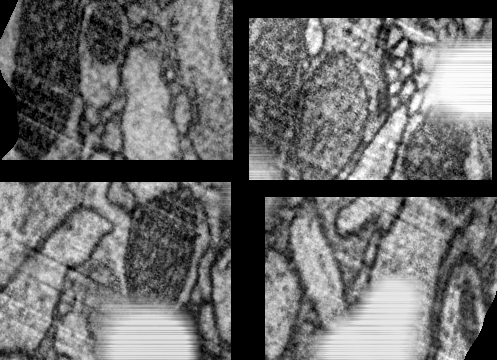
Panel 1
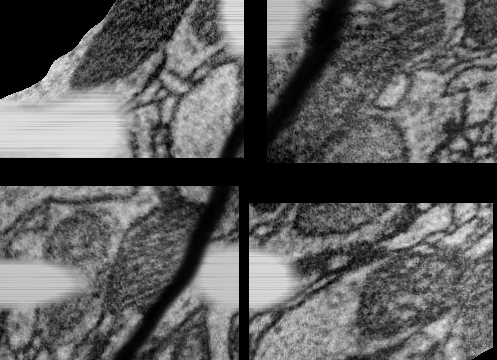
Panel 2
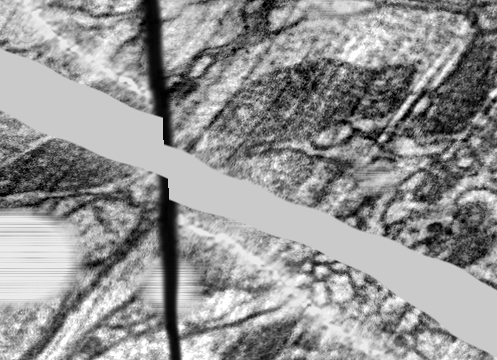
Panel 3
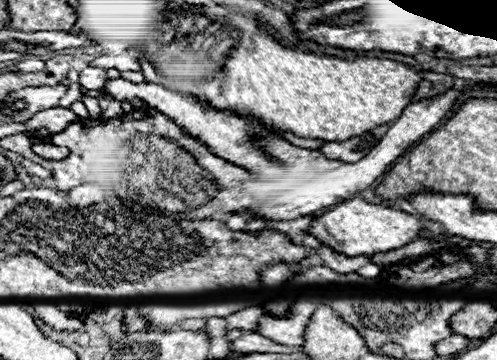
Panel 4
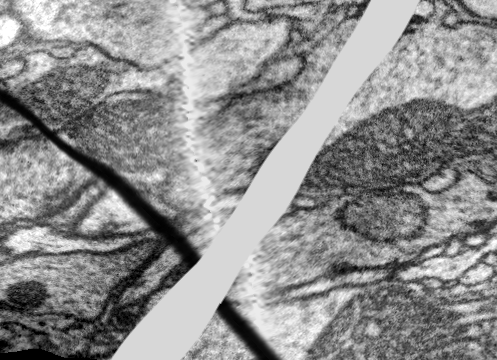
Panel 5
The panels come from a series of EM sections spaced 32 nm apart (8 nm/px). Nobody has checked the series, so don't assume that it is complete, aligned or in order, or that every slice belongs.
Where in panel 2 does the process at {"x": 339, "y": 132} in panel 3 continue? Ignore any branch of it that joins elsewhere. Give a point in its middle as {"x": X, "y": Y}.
{"x": 397, "y": 87}

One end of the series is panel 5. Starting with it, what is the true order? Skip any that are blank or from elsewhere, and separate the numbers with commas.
5, 2, 4, 1, 3

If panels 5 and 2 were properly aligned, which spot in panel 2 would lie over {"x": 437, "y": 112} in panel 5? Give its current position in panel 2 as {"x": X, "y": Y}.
{"x": 356, "y": 26}

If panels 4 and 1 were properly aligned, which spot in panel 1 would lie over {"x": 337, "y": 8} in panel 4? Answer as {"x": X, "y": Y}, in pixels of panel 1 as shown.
{"x": 479, "y": 316}

